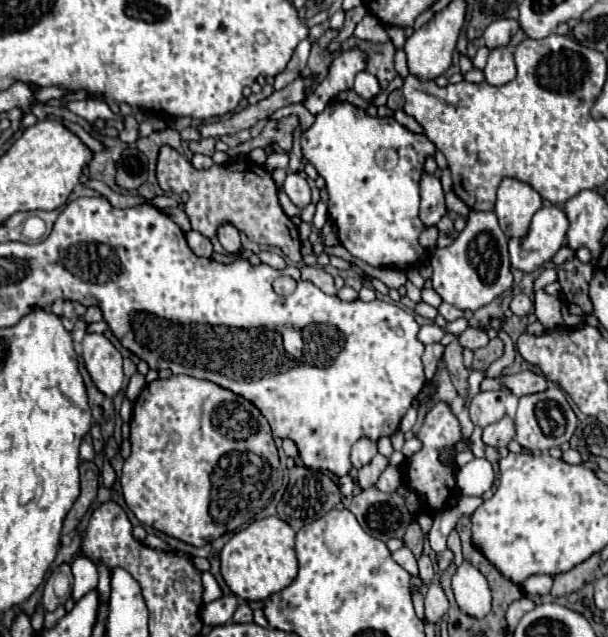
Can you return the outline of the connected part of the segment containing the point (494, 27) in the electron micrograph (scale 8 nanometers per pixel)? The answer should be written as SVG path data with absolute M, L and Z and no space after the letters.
M501 18L497 22L491 22L483 34L485 46L489 48L507 46L511 40L511 34L515 34L517 30L519 30L519 22L513 18Z

